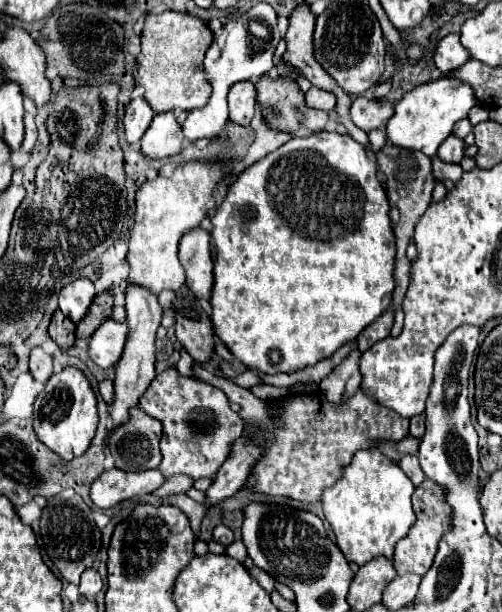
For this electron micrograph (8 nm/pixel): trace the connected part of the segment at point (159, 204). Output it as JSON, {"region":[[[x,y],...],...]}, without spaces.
{"region":[[[189,162],[175,168],[175,172],[165,178],[157,176],[153,182],[147,180],[135,196],[135,216],[133,228],[129,232],[129,278],[133,286],[143,286],[153,294],[161,290],[179,290],[185,282],[185,270],[177,258],[177,246],[181,236],[201,224],[201,220],[215,210],[213,190],[223,180],[223,164],[209,162]]]}

